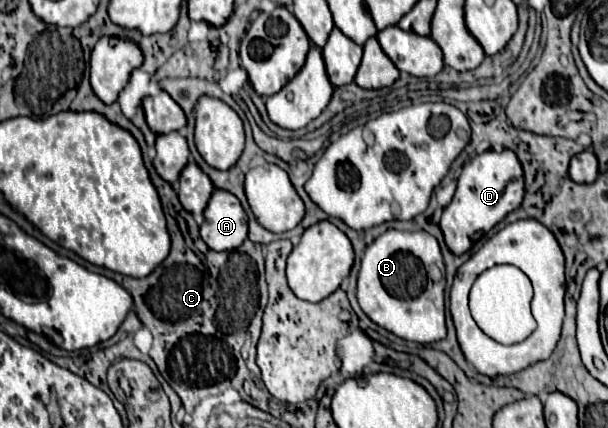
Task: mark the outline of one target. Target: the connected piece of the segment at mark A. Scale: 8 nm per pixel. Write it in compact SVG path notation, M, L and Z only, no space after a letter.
M213 191L209 205L205 209L205 223L201 225L201 239L213 249L213 251L229 251L237 249L247 239L247 215L229 191Z

